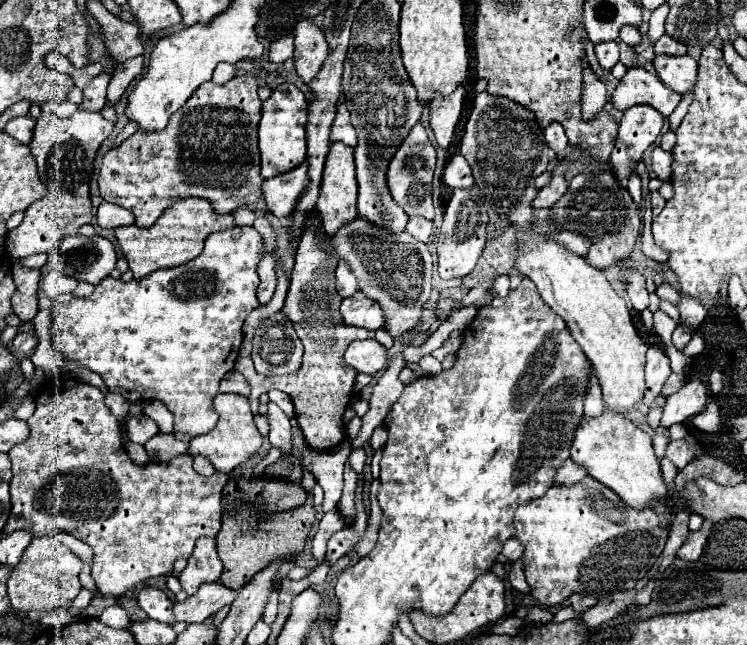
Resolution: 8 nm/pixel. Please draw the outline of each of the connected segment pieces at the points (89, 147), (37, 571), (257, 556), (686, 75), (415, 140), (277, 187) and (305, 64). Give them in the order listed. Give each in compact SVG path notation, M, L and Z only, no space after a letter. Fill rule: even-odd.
M45 110L37 118L33 140L29 148L37 160L39 176L43 184L49 186L49 194L25 212L21 226L11 230L5 238L5 248L13 258L25 258L39 252L53 252L57 242L65 234L79 234L79 226L93 220L93 206L89 200L89 178L93 172L93 160L103 140L109 138L113 124L105 120L99 112L77 110L69 118L57 118Z
M53 536L33 538L29 544L29 556L21 558L19 566L13 570L7 582L7 594L11 606L17 612L43 612L43 610L69 606L69 602L81 590L81 582L79 582L81 568L83 562Z
M303 504L295 510L271 514L267 518L249 518L257 512L249 514L249 508L241 508L237 514L225 514L223 528L217 534L217 552L225 566L225 572L221 572L221 582L225 582L227 588L239 590L253 578L253 574L261 572L263 566L269 566L269 562L275 562L277 558L289 558L293 560L297 554L303 552L307 534L315 522L315 510L309 504Z
M689 54L685 56L655 56L655 72L661 82L677 94L687 94L693 90L697 80L699 64Z
M417 122L389 164L387 184L389 184L391 196L409 216L423 216L429 220L433 218L433 204L431 204L429 186L433 180L433 170L435 170L435 154L437 154L435 146L427 136L425 126L421 122Z
M301 164L295 170L281 174L277 178L269 178L263 182L263 202L267 206L267 212L271 212L277 218L283 218L293 212L297 198L307 188L307 166Z
M299 20L295 24L295 52L293 52L293 66L301 80L309 84L317 72L321 70L327 58L327 42L323 30L319 30L309 20Z

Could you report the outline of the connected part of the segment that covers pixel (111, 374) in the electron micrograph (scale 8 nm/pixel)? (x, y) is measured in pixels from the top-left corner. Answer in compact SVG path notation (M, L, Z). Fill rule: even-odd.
M233 226L213 232L205 240L203 252L179 268L157 270L149 274L149 278L131 282L103 278L91 296L73 298L69 304L57 304L55 314L59 316L59 324L51 330L53 344L61 358L97 372L109 392L121 394L127 402L161 400L175 416L173 436L189 442L213 430L217 424L213 398L219 394L219 382L233 370L239 356L239 346L243 342L241 326L247 314L259 306L259 258L261 236L253 226Z

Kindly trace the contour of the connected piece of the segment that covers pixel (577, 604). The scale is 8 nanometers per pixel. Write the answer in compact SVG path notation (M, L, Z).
M571 594L571 596L567 598L567 602L569 602L569 606L571 606L575 612L581 612L581 610L587 610L587 608L591 608L591 606L597 604L598 600L591 595Z

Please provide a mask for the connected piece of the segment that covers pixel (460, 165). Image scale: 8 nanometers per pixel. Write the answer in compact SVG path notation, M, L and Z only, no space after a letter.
M457 154L451 158L451 162L445 168L443 174L443 182L449 188L471 188L473 186L473 176L471 176L471 168L467 164L467 160Z

